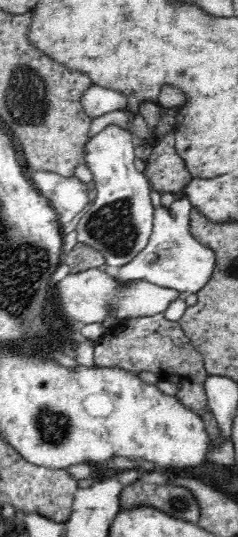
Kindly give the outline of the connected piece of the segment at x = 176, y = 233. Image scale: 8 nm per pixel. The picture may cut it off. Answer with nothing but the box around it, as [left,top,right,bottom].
[118,206,217,294]

